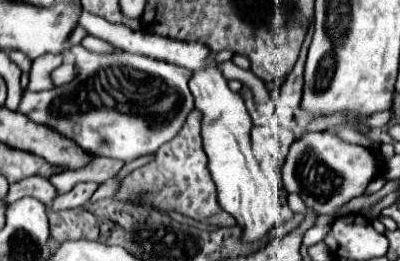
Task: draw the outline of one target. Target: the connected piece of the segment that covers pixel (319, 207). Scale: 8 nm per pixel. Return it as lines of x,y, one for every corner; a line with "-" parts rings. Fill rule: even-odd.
313,133
303,135
291,145
283,165
283,185
287,193
297,193
317,215
335,217
345,203
363,195
365,187
379,173
381,167
369,149
345,143
331,133

